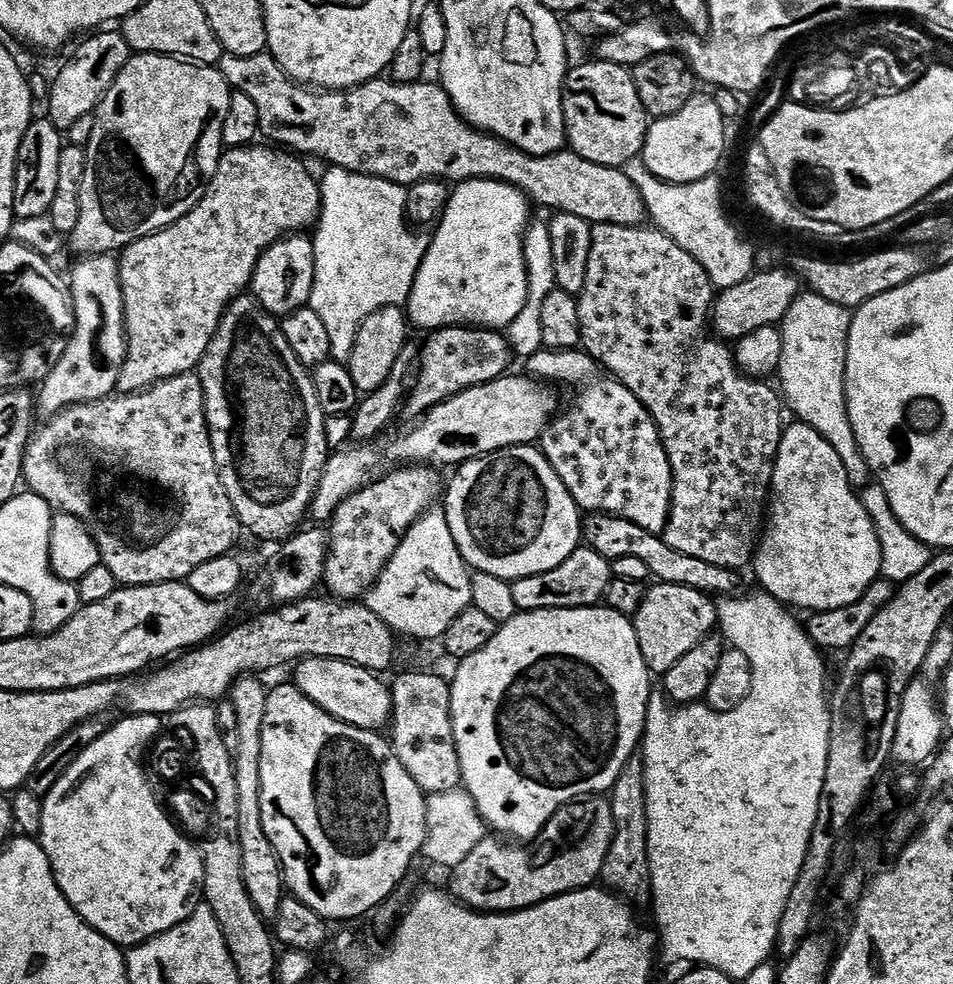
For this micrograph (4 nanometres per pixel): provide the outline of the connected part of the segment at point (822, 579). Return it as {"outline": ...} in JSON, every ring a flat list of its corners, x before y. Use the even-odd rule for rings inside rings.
{"outline":[[799,422,792,423,789,428,787,425,780,434,780,445,778,446,774,470,772,471,770,499,766,504,766,519,762,524,762,535,754,548,756,576,760,579,759,587,789,609,808,608,807,611,809,613,838,610,842,606,850,606,850,602,856,602,869,585,874,583,880,576,880,543,878,542,872,519,864,509,864,504,860,501,857,489,853,488,852,483,846,478,846,466,842,466,842,461,838,459,838,453,835,452,834,446,830,446,830,442,826,442,826,438,822,438,822,434,818,434,818,430]]}

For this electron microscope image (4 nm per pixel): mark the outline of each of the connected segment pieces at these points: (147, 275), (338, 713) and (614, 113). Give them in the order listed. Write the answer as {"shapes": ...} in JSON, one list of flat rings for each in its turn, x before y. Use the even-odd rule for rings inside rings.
{"shapes":[[[256,147,227,149,221,155,220,165,214,174,214,178,208,183,206,194,184,217,178,222,174,222,170,227,162,229,161,232,155,232,153,236,136,240,119,253,120,285,122,286,122,302,124,303,124,329,128,335,128,353,116,383,116,387,121,393,143,392,145,388,153,388,155,384,163,380,169,380,187,372,195,373,199,369,202,358,218,330,220,320,224,317,224,311,227,310,229,304,237,296,241,295,251,285,252,275,258,266,258,258,274,242,278,242,286,236,303,233,305,230,308,230,308,227,311,229,319,221,320,180,308,173,307,166,303,164,305,161,284,150,273,150,271,147,268,147,269,149]],[[309,656,295,665,294,683,298,691,306,694,326,714,334,719,362,730,380,732,389,727,392,718,392,694,387,683,383,684,377,673,350,662]],[[599,58,593,60,593,64,569,67,568,76,564,79,564,125,568,135,566,144,571,151,586,158,586,162,598,162,598,166,620,170,643,153,650,117,638,98,631,71,622,66,607,64]]]}

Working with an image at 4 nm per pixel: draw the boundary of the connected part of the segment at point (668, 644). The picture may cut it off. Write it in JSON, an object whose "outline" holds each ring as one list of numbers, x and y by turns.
{"outline":[[653,583,645,591,634,617,638,646,649,673,663,674,689,650,694,650,717,627,713,597,686,586]]}

